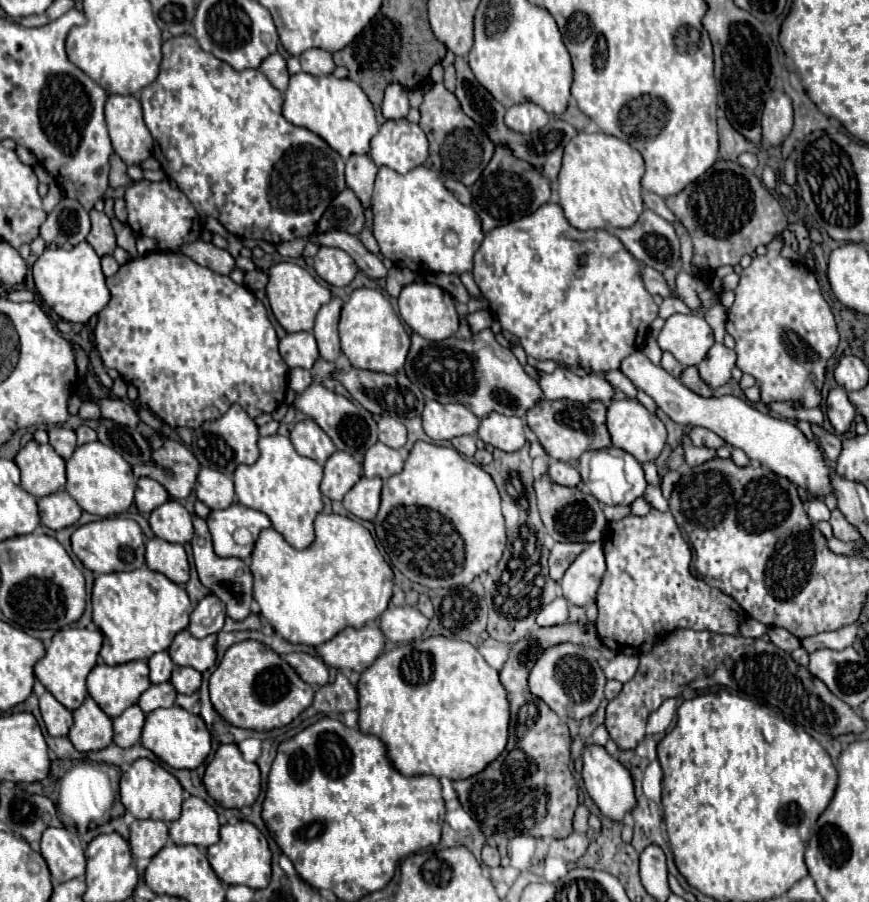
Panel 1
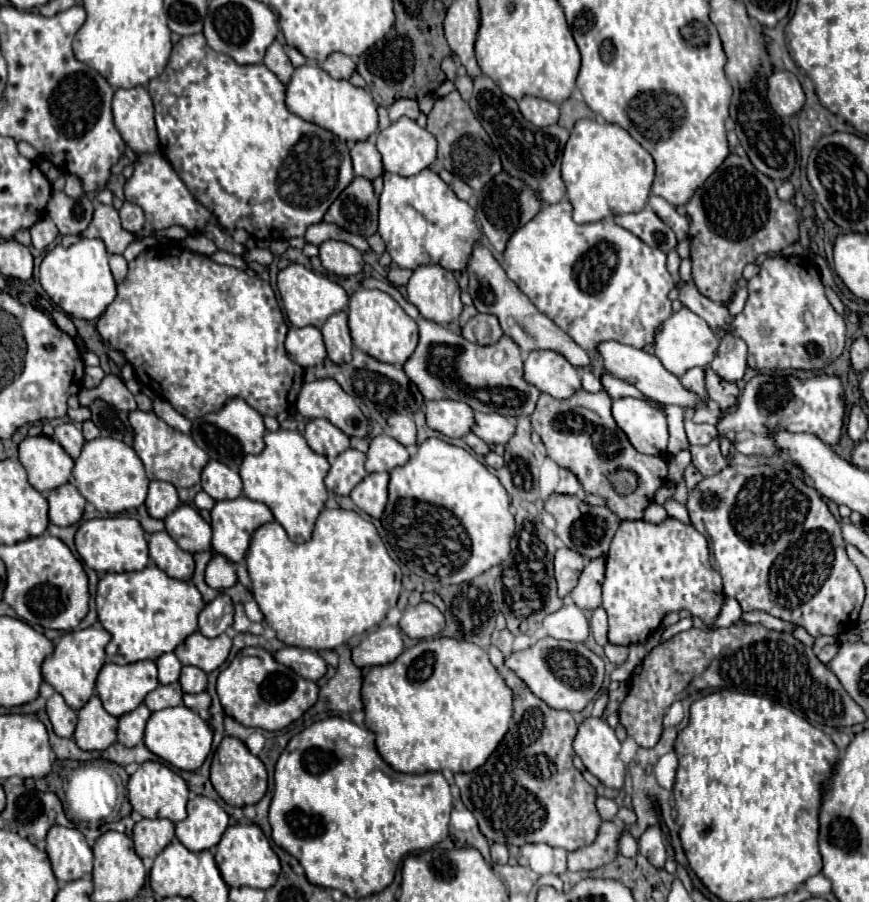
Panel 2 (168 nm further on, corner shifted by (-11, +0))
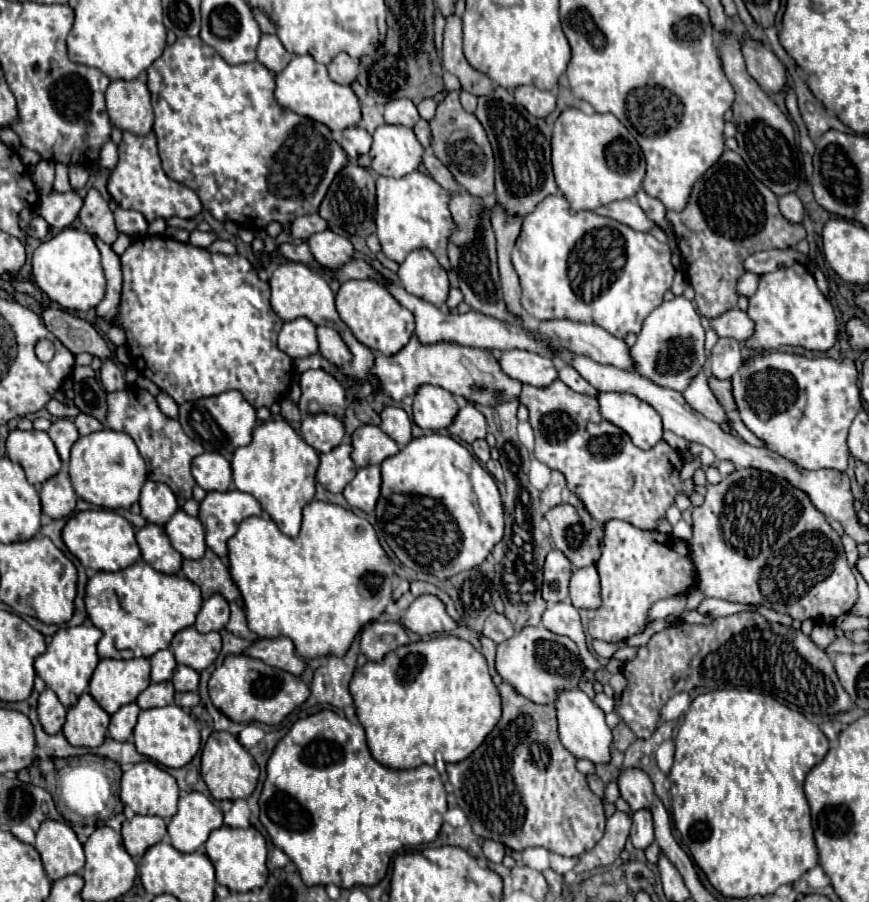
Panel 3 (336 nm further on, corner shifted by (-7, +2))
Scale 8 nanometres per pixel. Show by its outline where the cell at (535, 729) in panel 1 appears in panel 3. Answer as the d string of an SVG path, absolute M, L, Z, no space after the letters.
M510 684L498 686L502 698L502 718L486 740L462 762L446 764L448 780L454 786L458 806L472 822L474 834L502 842L512 850L542 846L560 856L580 856L604 834L602 800L588 788L586 776L576 770L576 756L568 752L558 738L558 724L554 706L540 706L522 698Z

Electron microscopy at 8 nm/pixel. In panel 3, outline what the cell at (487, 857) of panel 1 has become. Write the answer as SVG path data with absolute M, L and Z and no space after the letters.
M484 840L482 844L482 852L484 856L490 860L490 862L502 862L504 858L504 846L500 842L494 842L494 840Z

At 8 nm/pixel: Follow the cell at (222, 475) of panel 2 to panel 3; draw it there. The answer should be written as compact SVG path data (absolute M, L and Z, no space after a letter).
M204 452L192 460L192 476L206 492L226 492L232 484L230 462L218 452Z

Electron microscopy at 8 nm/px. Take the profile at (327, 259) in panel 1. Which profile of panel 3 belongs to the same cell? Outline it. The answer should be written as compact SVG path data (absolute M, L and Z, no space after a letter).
M332 230L316 232L308 238L312 256L326 268L338 268L354 256L354 246L348 238L334 234Z

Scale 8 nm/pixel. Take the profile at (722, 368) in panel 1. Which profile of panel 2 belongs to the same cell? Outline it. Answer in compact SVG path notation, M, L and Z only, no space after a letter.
M730 334L720 340L710 368L726 382L740 382L746 372L746 344Z

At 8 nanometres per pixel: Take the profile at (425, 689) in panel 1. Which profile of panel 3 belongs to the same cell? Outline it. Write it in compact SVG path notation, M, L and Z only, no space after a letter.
M456 636L410 642L388 652L382 662L368 660L362 668L356 668L350 680L350 694L354 698L356 716L366 730L368 748L374 760L388 768L418 768L420 764L434 766L436 752L442 754L444 762L462 762L482 744L502 714L498 688L488 674L486 658L470 642Z

